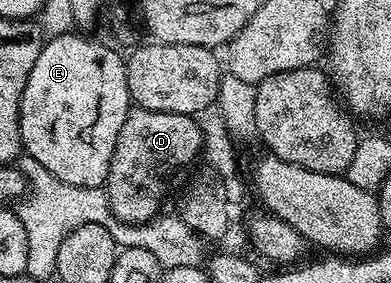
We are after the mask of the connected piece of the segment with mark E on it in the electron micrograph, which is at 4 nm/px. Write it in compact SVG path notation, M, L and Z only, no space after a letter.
M58 32L57 36L50 37L42 44L39 51L39 59L35 59L35 67L31 67L31 75L27 79L27 87L23 91L21 100L21 144L24 152L28 156L39 159L55 179L63 179L63 183L71 183L75 187L95 187L96 189L104 186L107 179L107 171L111 167L111 155L115 151L115 143L119 131L123 131L123 123L127 119L131 102L127 91L127 75L125 74L124 56L120 57L109 45L104 45L101 41L92 41L89 37L80 37L77 33Z

